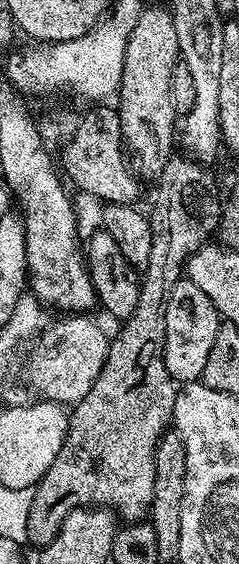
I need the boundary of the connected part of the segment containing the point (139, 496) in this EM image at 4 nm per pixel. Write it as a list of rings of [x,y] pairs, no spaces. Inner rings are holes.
[[[174,155],[166,163],[166,167],[160,178],[158,185],[160,190],[156,193],[156,202],[152,205],[152,213],[150,212],[150,220],[152,225],[153,242],[150,250],[149,265],[142,273],[142,282],[140,285],[140,295],[138,297],[138,307],[135,308],[134,315],[128,317],[128,320],[119,326],[116,337],[114,336],[108,343],[108,354],[106,355],[106,363],[102,367],[102,371],[98,375],[98,379],[94,379],[94,387],[90,387],[90,391],[86,391],[86,395],[82,400],[77,401],[71,406],[68,414],[68,434],[62,443],[62,451],[58,451],[58,455],[54,459],[54,463],[50,463],[50,471],[46,471],[46,475],[42,475],[42,479],[32,489],[32,502],[30,503],[30,519],[26,519],[26,527],[28,528],[28,541],[36,544],[36,547],[43,547],[51,543],[54,535],[58,535],[58,531],[64,526],[64,520],[72,511],[81,507],[103,507],[111,509],[121,522],[131,523],[134,521],[143,521],[149,516],[152,508],[152,500],[154,499],[154,457],[156,448],[160,442],[160,436],[169,428],[172,420],[172,412],[174,411],[174,399],[176,398],[177,382],[173,381],[170,371],[166,371],[166,359],[164,358],[164,344],[166,343],[166,303],[170,303],[170,295],[174,291],[174,287],[185,276],[186,266],[188,264],[188,256],[194,251],[198,251],[203,245],[209,244],[208,237],[217,232],[220,228],[220,219],[222,216],[222,197],[220,201],[220,189],[216,186],[216,177],[212,174],[213,170],[209,166],[201,165],[194,158],[187,155]]]

